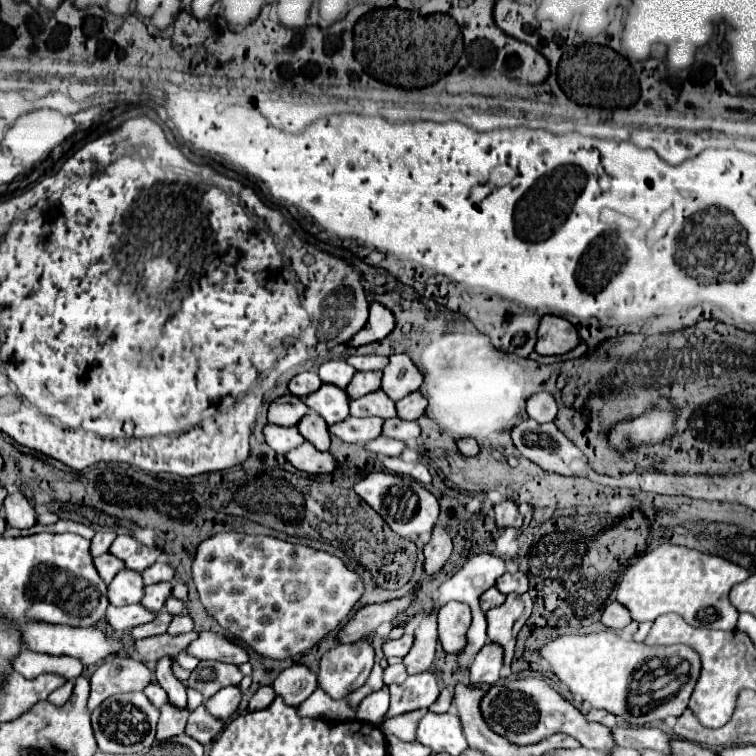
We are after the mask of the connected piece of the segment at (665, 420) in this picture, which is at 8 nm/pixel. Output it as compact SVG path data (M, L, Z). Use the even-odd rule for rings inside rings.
M662 399L650 413L630 423L614 425L608 437L616 451L626 449L630 443L658 443L676 435L674 421L676 413L672 411L672 405L666 399Z

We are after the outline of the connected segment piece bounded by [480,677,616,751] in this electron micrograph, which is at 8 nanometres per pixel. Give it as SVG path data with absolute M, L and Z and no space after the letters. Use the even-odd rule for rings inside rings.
M522 677L508 683L492 685L490 691L484 695L480 709L490 729L516 745L538 743L554 733L564 733L578 739L580 745L584 745L586 749L612 751L616 747L616 743L612 743L612 729L600 723L588 723L586 717L572 703L560 697L552 687L546 685L546 681L538 677Z

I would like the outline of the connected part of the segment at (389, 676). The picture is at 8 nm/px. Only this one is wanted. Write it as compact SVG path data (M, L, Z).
M398 663L398 665L388 665L388 667L384 669L384 683L386 683L386 685L402 683L406 677L408 677L408 673L406 673L406 669L404 669L402 663Z

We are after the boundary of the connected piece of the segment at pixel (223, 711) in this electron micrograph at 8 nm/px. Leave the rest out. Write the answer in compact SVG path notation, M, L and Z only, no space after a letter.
M224 687L220 689L216 695L212 695L204 707L208 709L208 713L216 719L222 719L224 723L238 711L238 705L240 705L240 699L242 699L242 693L238 687Z

